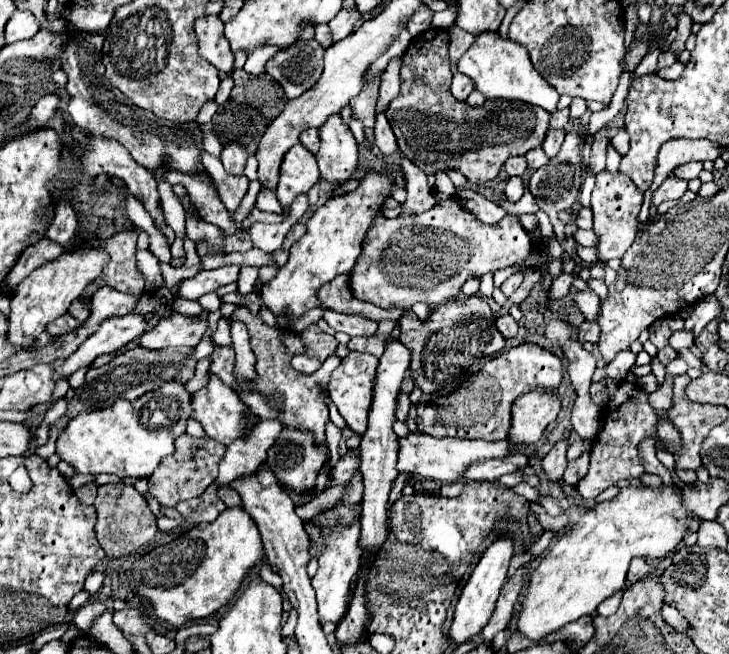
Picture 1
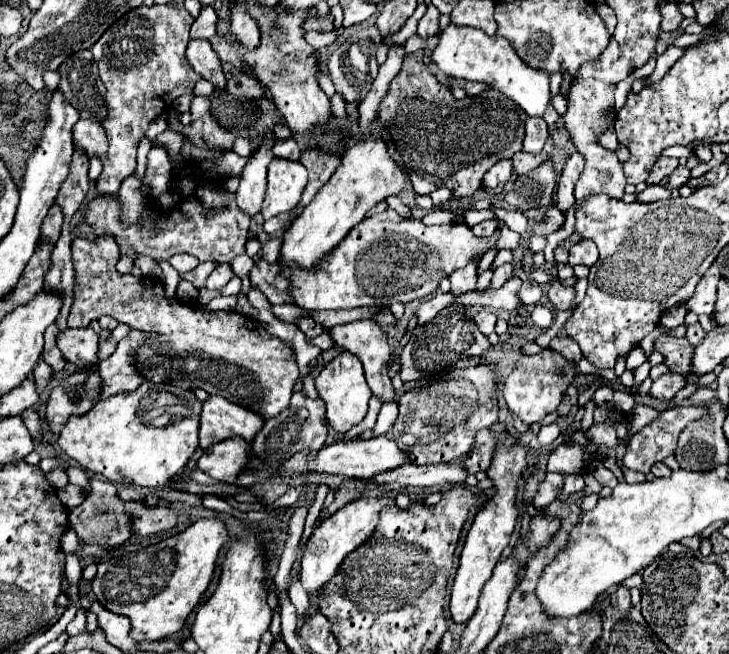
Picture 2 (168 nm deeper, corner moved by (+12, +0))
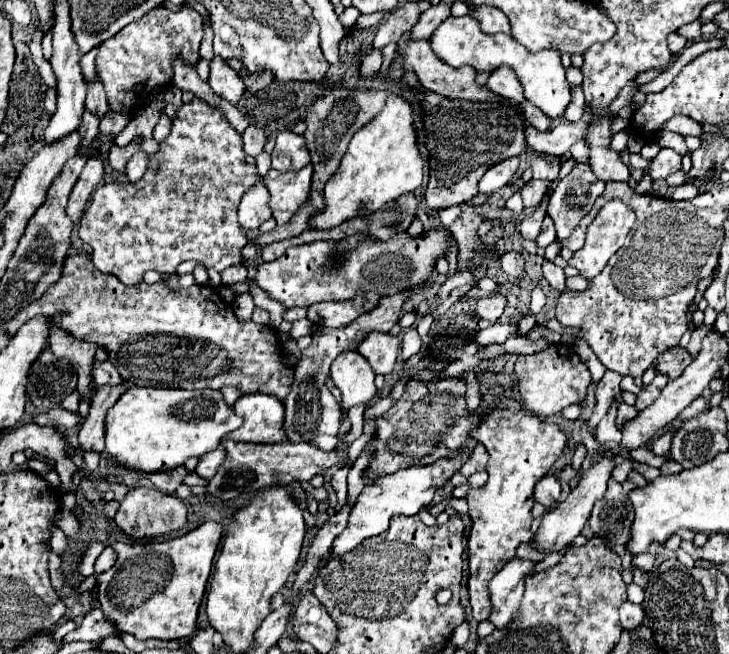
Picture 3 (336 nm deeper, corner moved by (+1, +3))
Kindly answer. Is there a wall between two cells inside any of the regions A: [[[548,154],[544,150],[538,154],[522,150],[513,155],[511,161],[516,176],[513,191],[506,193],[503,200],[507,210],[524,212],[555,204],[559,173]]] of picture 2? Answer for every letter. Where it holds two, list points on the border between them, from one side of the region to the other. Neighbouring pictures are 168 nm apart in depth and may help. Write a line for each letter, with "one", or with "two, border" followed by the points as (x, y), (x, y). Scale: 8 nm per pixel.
A: two, border (548, 159), (530, 171), (516, 175)

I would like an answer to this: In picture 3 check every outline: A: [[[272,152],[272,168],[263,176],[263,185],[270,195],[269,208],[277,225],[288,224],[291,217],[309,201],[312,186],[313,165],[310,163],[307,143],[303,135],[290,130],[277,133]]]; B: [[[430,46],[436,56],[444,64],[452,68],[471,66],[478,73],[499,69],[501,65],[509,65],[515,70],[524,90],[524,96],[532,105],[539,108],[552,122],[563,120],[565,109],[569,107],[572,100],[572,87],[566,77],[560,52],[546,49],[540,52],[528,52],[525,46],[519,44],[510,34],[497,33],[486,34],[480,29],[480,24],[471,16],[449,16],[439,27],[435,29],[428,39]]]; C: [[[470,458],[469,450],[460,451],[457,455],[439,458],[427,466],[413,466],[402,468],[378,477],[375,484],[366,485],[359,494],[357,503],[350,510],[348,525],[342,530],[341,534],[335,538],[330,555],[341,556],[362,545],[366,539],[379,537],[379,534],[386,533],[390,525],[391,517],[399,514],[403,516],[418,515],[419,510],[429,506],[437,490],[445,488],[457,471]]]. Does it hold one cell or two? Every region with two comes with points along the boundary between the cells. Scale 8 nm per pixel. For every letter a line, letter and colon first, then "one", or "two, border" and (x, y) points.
A: two, border (310, 163), (298, 170), (281, 171), (272, 167)
B: one
C: one

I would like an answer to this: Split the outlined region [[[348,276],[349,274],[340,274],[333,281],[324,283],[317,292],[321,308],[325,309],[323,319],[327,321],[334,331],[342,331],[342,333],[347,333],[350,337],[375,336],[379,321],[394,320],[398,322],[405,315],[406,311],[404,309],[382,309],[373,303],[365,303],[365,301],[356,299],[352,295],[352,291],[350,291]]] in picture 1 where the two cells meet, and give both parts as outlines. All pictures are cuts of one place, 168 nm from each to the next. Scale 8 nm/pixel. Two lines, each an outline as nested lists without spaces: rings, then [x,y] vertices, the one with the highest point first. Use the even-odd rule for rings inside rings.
[[[340,274],[329,283],[324,283],[317,292],[321,308],[337,313],[362,315],[367,319],[379,322],[383,320],[399,321],[405,315],[404,309],[382,309],[373,303],[359,301],[352,295],[348,284],[349,274]]]
[[[325,310],[323,319],[334,331],[342,331],[350,337],[375,336],[379,324],[379,322],[367,319],[362,315],[337,313],[333,310]]]

